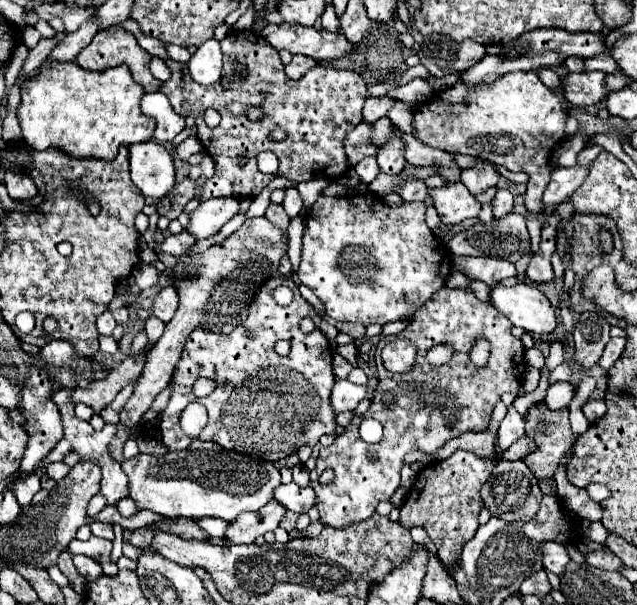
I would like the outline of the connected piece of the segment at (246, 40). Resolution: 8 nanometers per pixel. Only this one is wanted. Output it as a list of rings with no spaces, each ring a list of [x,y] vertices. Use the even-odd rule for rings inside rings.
[[[244,30],[242,36],[226,36],[222,40],[224,50],[224,70],[222,76],[230,78],[230,88],[222,88],[220,84],[202,86],[190,78],[188,64],[176,60],[164,60],[170,68],[170,80],[162,82],[160,92],[168,96],[174,108],[180,108],[182,100],[190,102],[188,114],[196,118],[198,126],[198,140],[202,142],[204,150],[214,158],[216,172],[212,178],[204,180],[200,186],[198,200],[210,200],[218,196],[236,196],[236,198],[256,198],[274,176],[262,174],[256,166],[256,156],[262,150],[270,150],[280,160],[278,174],[290,182],[304,182],[304,180],[338,180],[346,176],[352,168],[348,156],[344,152],[344,138],[346,134],[362,122],[362,108],[368,94],[368,88],[360,74],[348,70],[334,70],[324,66],[314,66],[308,70],[300,80],[290,80],[284,74],[284,64],[280,54],[274,46],[262,38],[260,32]],[[244,54],[240,60],[246,68],[246,74],[234,74],[236,58]],[[214,108],[220,112],[222,122],[216,128],[208,128],[204,124],[204,110]],[[248,108],[260,108],[264,112],[262,120],[252,122],[248,120]],[[280,126],[286,130],[286,138],[276,142],[270,138],[270,132]]]

